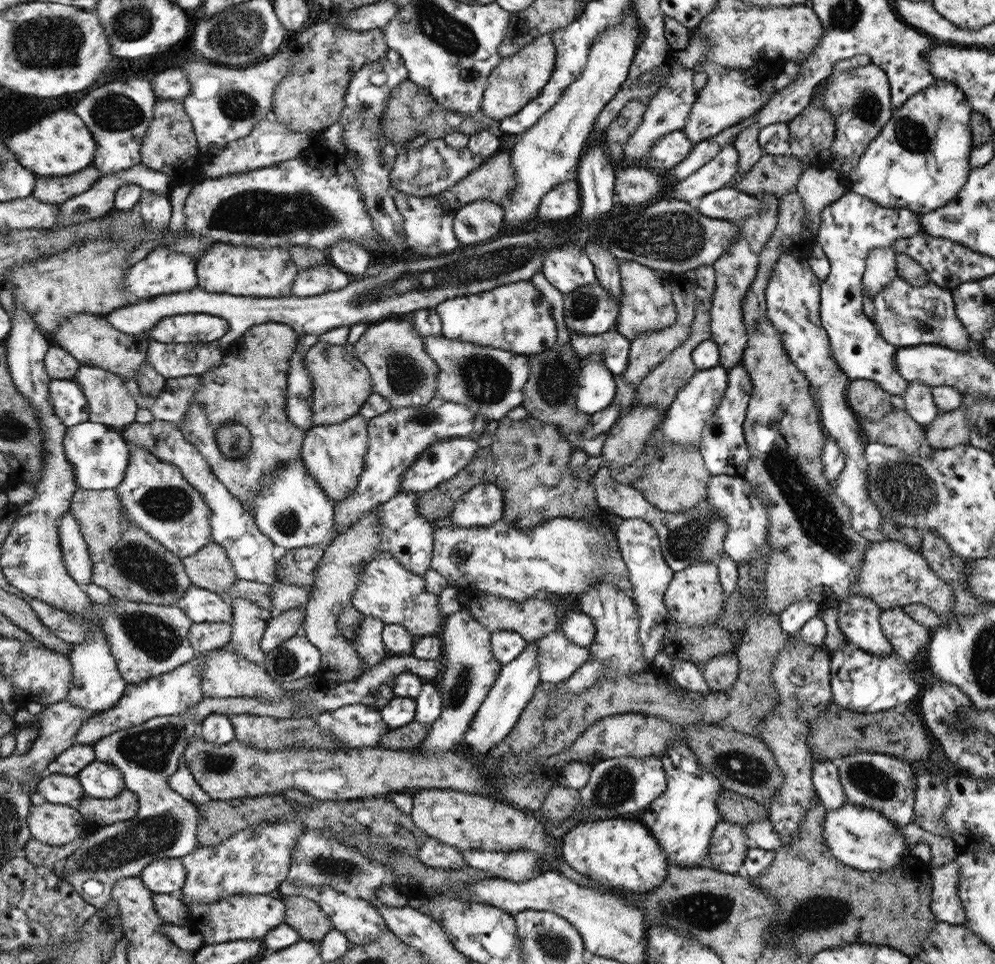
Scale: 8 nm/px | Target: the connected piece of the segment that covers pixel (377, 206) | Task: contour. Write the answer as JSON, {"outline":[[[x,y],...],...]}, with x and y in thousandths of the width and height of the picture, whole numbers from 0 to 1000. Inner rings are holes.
{"outline":[[[390,52],[383,62],[368,65],[362,73],[356,76],[347,100],[347,112],[340,128],[343,129],[346,140],[344,147],[350,160],[356,160],[359,164],[360,174],[355,182],[359,187],[359,193],[363,197],[364,210],[368,211],[368,218],[375,226],[378,242],[389,249],[393,255],[407,257],[405,248],[405,233],[407,225],[399,218],[391,201],[392,178],[396,176],[396,170],[400,166],[401,155],[394,146],[390,146],[382,136],[383,122],[390,109],[392,96],[403,85],[410,82],[410,74],[404,59],[397,52]]]}

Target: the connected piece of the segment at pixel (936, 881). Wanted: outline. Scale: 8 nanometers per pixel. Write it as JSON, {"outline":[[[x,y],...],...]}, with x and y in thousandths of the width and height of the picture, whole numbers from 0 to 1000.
{"outline":[[[962,888],[936,902],[936,908],[936,944],[940,951],[953,959],[967,960],[971,954],[971,945],[963,928],[965,908]]]}

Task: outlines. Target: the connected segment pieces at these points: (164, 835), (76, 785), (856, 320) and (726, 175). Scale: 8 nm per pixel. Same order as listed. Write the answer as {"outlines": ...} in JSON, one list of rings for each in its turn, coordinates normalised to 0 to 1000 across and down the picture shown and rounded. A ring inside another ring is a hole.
{"outlines":[[[[179,742],[155,744],[139,753],[130,753],[119,759],[110,761],[103,768],[93,772],[96,789],[113,791],[123,800],[126,806],[126,817],[135,821],[141,829],[141,838],[138,846],[128,852],[116,853],[112,856],[101,857],[97,862],[88,865],[79,876],[74,885],[58,895],[54,904],[60,911],[72,917],[78,928],[86,936],[93,937],[96,942],[105,942],[113,930],[115,917],[127,910],[137,910],[146,902],[152,894],[161,890],[181,890],[199,880],[198,859],[202,852],[201,836],[189,829],[185,829],[180,823],[171,818],[167,808],[173,805],[180,796],[180,788],[186,782],[187,774],[193,766],[201,763],[202,749],[194,745],[183,745]],[[96,913],[103,919],[103,925],[84,925],[84,915]]],[[[54,802],[44,803],[38,818],[48,832],[62,835],[70,835],[84,823],[77,805]]],[[[853,199],[825,220],[825,233],[819,248],[834,271],[834,284],[824,295],[824,334],[832,345],[836,370],[855,394],[877,394],[887,406],[906,412],[914,397],[899,383],[898,366],[903,360],[885,351],[881,337],[867,323],[865,293],[874,259],[892,257],[906,247],[923,243],[926,223],[912,217],[884,216]]],[[[738,142],[734,148],[730,148],[730,151],[701,178],[693,180],[691,185],[687,185],[687,187],[679,190],[679,207],[693,211],[695,207],[706,206],[710,201],[724,197],[724,195],[729,195],[736,189],[736,185],[738,185],[743,174],[742,157],[738,155],[738,145],[740,143],[742,142]]]]}

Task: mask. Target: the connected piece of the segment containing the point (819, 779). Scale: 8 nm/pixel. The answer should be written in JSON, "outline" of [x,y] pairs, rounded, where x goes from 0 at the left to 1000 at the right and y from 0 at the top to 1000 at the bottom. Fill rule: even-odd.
{"outline":[[[818,789],[817,815],[820,817],[821,828],[829,836],[831,842],[840,840],[851,832],[840,790]]]}

